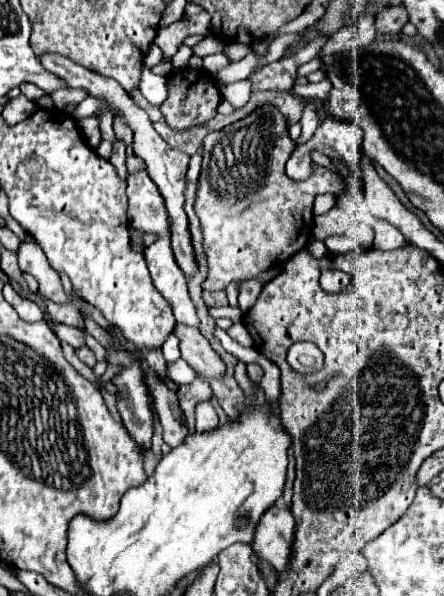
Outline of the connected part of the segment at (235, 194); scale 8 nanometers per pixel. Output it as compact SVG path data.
M270 105L256 109L252 115L230 127L206 135L202 151L202 171L198 177L198 191L194 201L194 213L200 219L200 229L204 235L202 245L208 261L208 277L202 283L202 289L222 291L232 281L256 277L258 273L280 267L286 259L308 245L314 229L314 197L318 193L338 195L344 189L344 179L320 165L314 165L314 175L306 181L288 179L284 165L290 159L292 151L294 141L288 135L284 115Z

